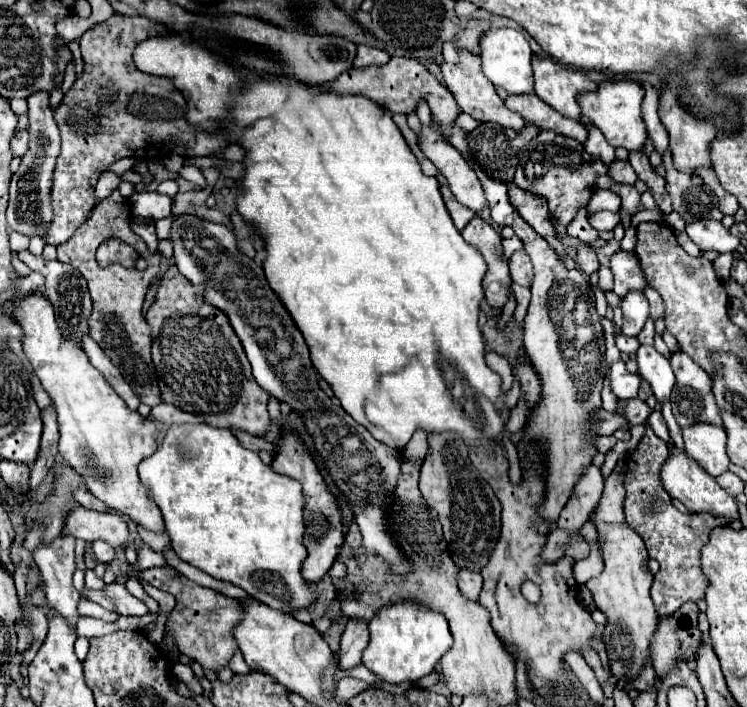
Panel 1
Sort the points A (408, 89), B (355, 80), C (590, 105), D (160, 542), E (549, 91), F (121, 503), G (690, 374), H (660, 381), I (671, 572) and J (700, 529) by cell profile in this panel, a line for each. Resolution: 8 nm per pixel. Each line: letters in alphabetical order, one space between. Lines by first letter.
A B
C
D
E
F
G
H
I J

